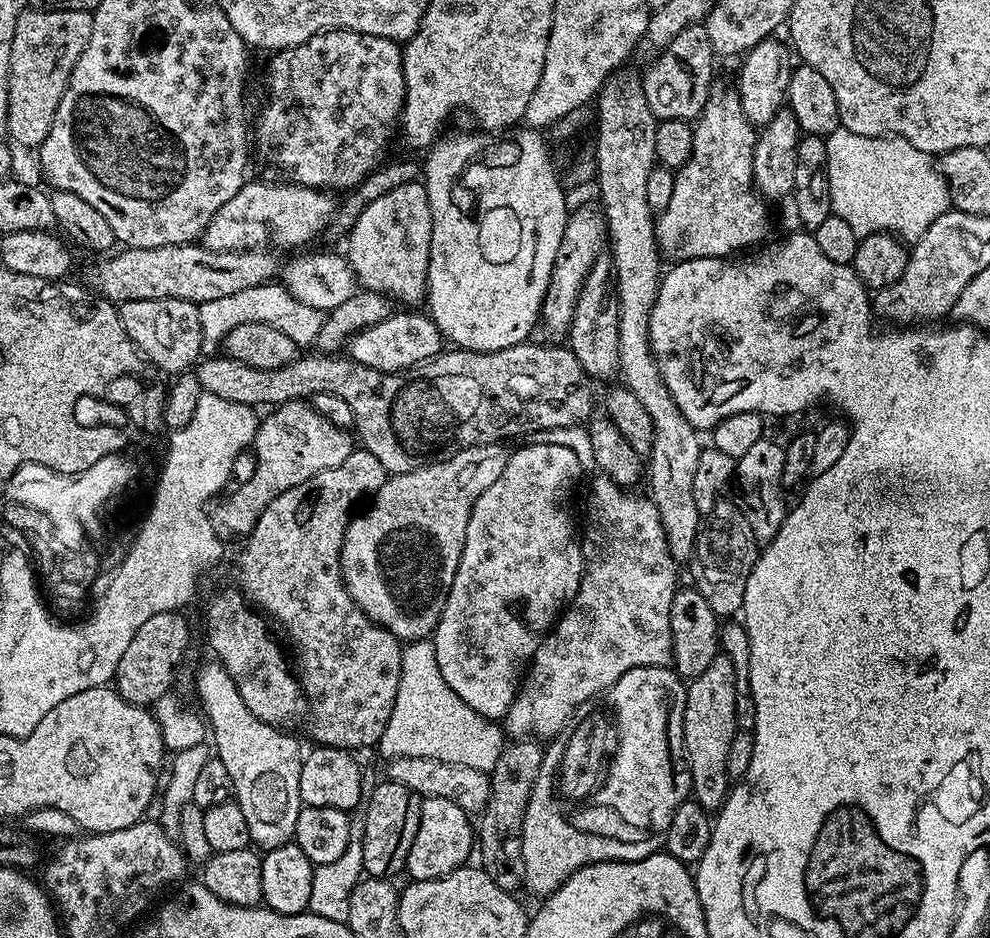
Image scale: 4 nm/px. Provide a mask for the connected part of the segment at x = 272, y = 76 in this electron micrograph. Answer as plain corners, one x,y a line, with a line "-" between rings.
334,30
333,32
319,32
314,38
310,38
304,44
299,44
293,48
284,48
281,52
275,53
271,57
272,61
268,64
268,97
264,100
264,109
260,112
260,117
255,117
254,120
254,156
261,160
270,171
273,172
273,177
279,178
284,182
291,182
293,184
300,184
303,188
314,188
317,190
333,190
332,188
344,188
343,190
351,190
356,187
360,181
368,177
369,174
376,168
381,167
382,161
385,159
384,151
388,148
388,143
392,140
392,132
397,131
400,123
400,111
404,109
404,53
401,45
395,40
387,40
386,38
378,38
374,34
358,34
357,32
351,32
350,30

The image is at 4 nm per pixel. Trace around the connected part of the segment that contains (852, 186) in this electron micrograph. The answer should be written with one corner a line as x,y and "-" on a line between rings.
837,128
826,139
827,178
833,213
845,219
856,236
891,232
901,241
913,244
944,212
951,207
951,196
944,176
933,157
898,136
868,136
854,134
845,128

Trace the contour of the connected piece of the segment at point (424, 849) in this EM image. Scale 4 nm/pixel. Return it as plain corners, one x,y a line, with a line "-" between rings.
425,796
420,801
420,821
418,834
414,834
414,846
410,854
406,872
412,880
437,880
469,863
468,855
474,852
474,824
469,813
463,812
457,804
446,798

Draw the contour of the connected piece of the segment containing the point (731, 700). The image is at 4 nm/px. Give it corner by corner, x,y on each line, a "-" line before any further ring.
717,654
714,658
714,662
710,662
710,666
706,666
706,670
702,670
702,674
695,677
687,685
688,693
686,694
686,706
684,707
684,751
683,755
686,757
687,771
692,773
692,791
691,795
694,797
697,804
701,804
706,809
716,810
720,805
724,803
728,798
730,791
730,781
728,778
728,771
726,770
726,758
730,754
730,742
734,742
734,738
737,734
736,727
736,666
737,661
728,654

